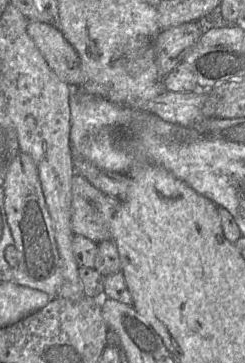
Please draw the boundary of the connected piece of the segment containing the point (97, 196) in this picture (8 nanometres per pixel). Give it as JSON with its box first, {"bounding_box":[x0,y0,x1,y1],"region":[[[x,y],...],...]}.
{"bounding_box":[71,174,119,244],"region":[[[76,174],[71,187],[71,228],[74,234],[98,244],[111,240],[111,221],[119,201]]]}

